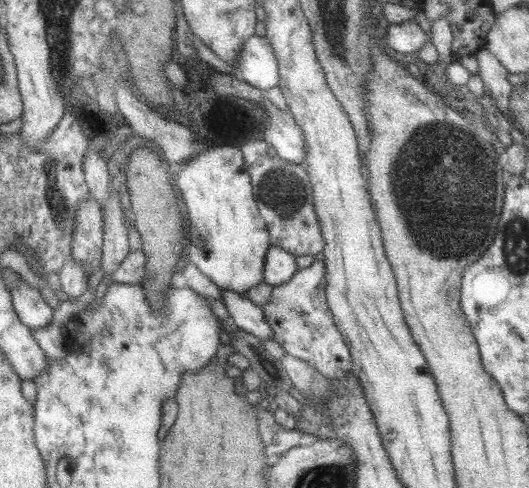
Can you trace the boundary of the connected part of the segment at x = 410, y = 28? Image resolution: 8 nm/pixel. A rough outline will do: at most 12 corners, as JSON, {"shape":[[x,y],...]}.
{"shape":[[412,20],[390,24],[385,44],[410,59],[430,38]]}

